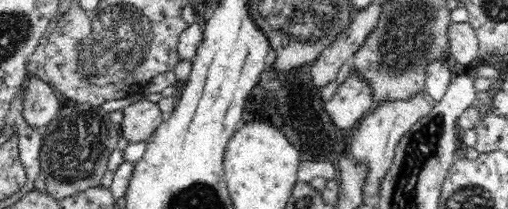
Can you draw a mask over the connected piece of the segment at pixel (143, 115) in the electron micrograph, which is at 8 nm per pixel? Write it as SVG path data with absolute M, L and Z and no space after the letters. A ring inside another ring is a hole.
M147 99L130 104L122 113L120 133L129 143L147 141L152 133L159 129L165 118L158 104Z

